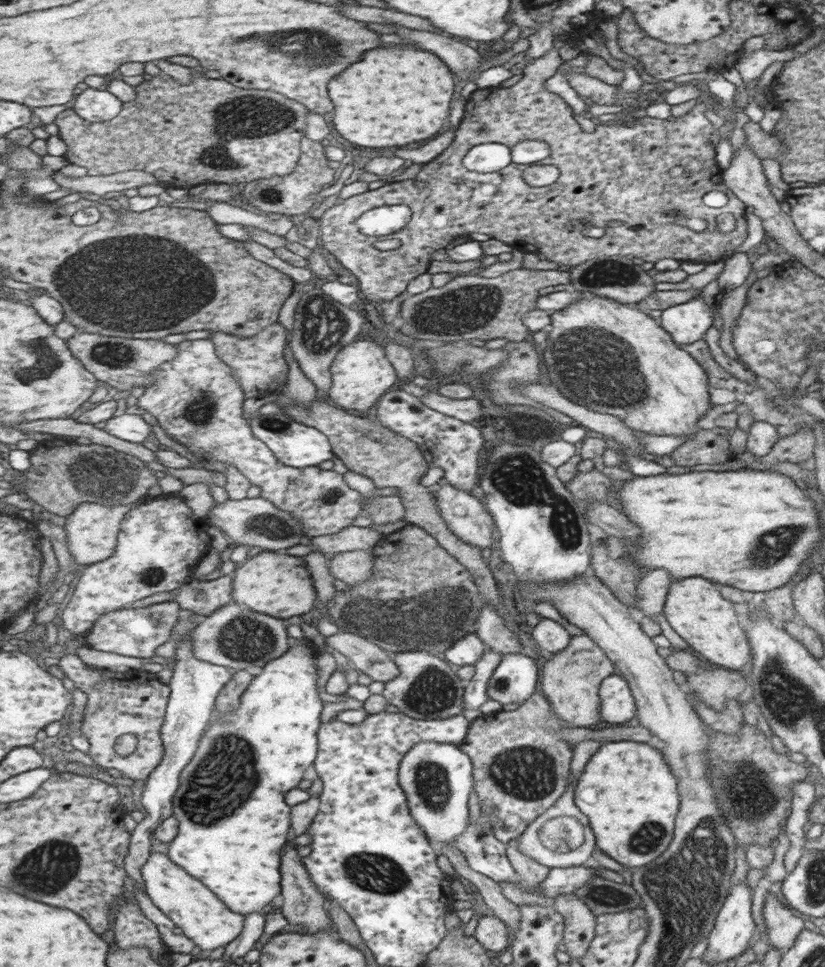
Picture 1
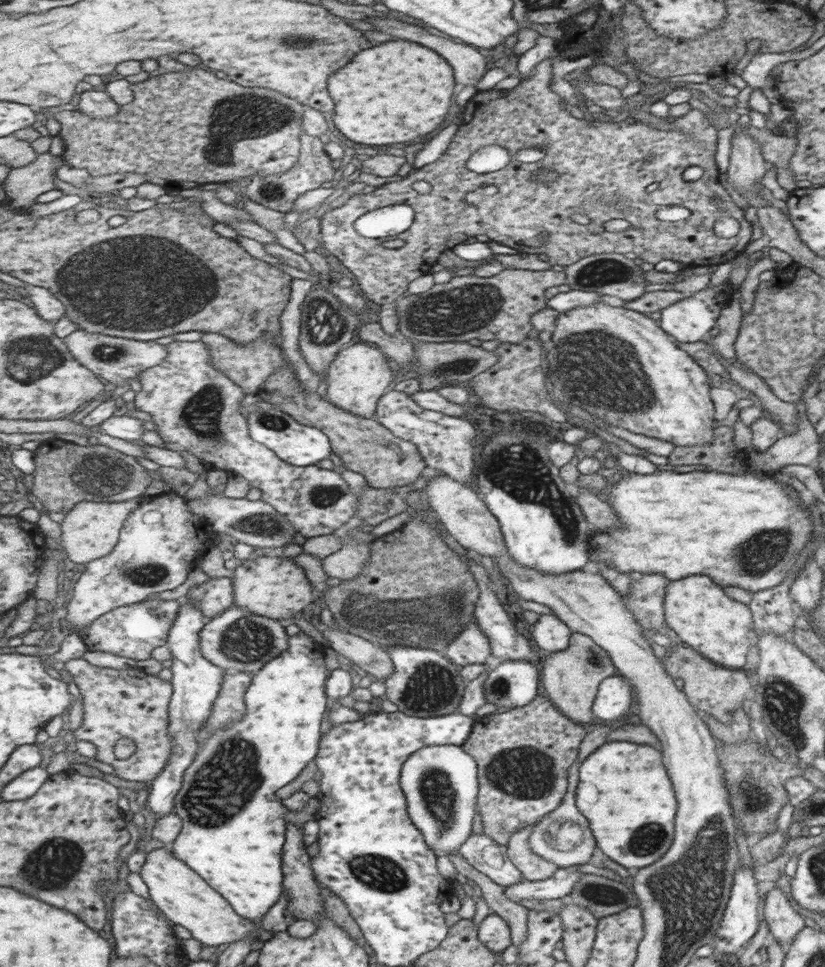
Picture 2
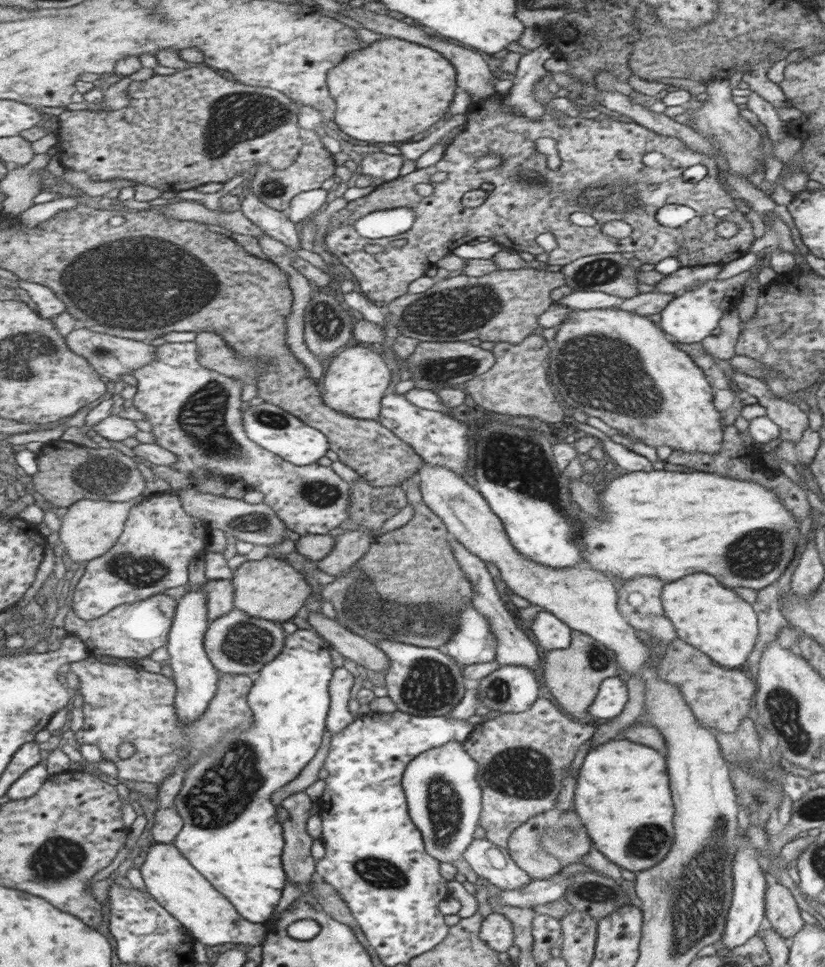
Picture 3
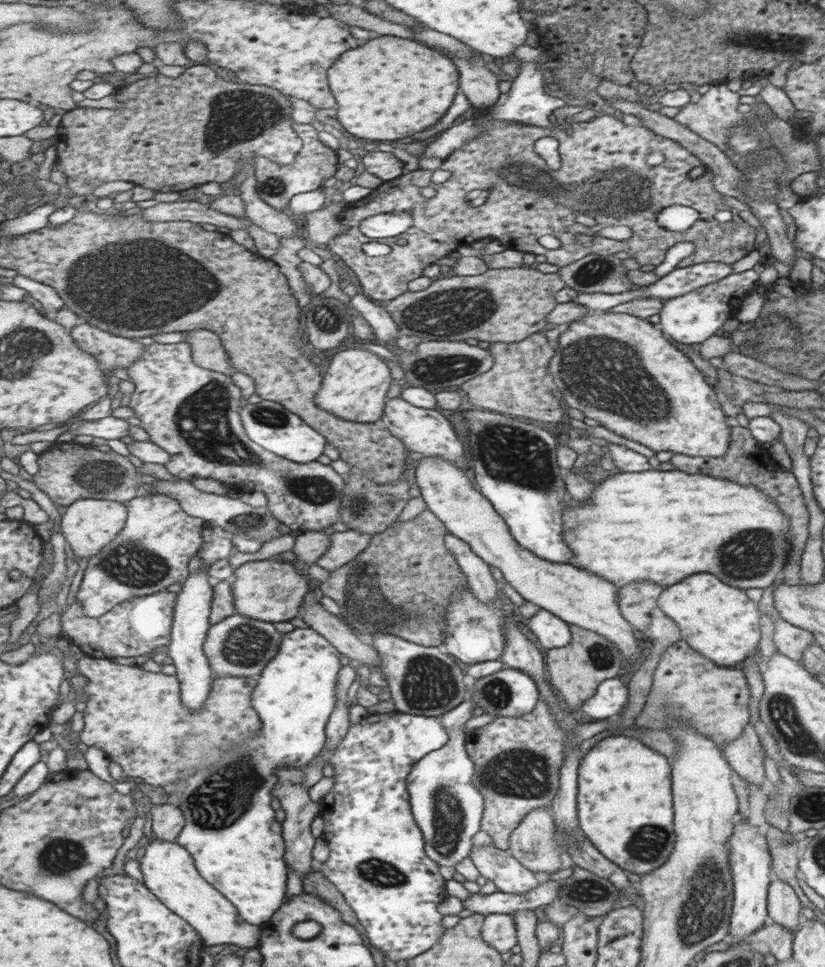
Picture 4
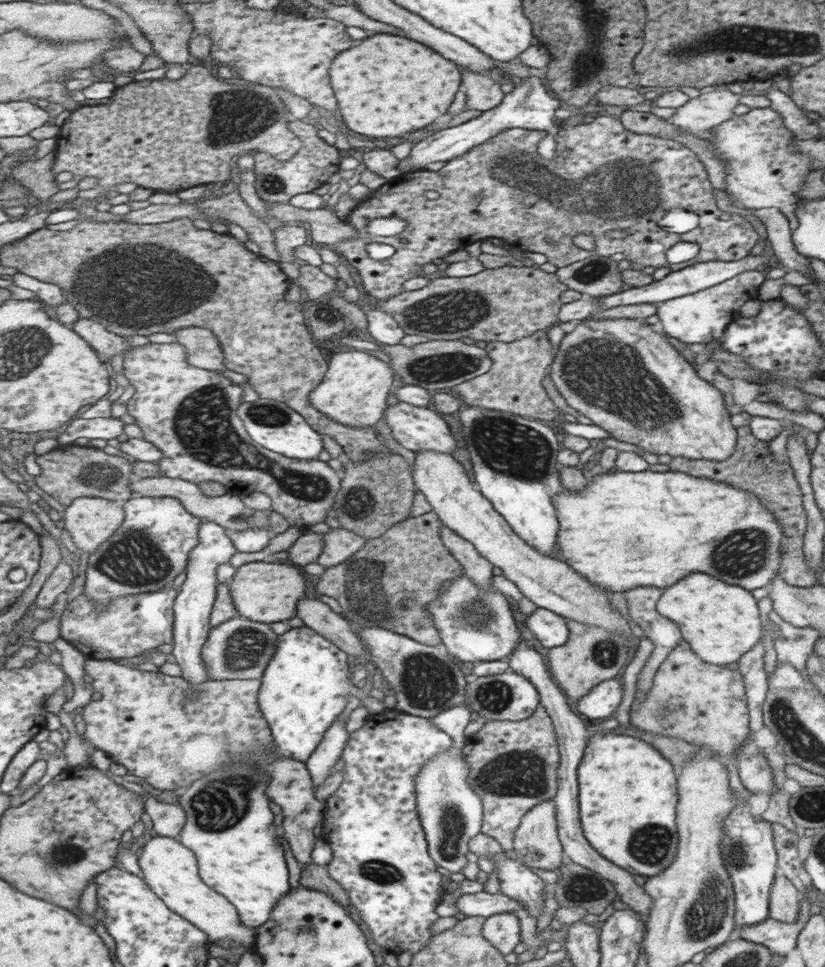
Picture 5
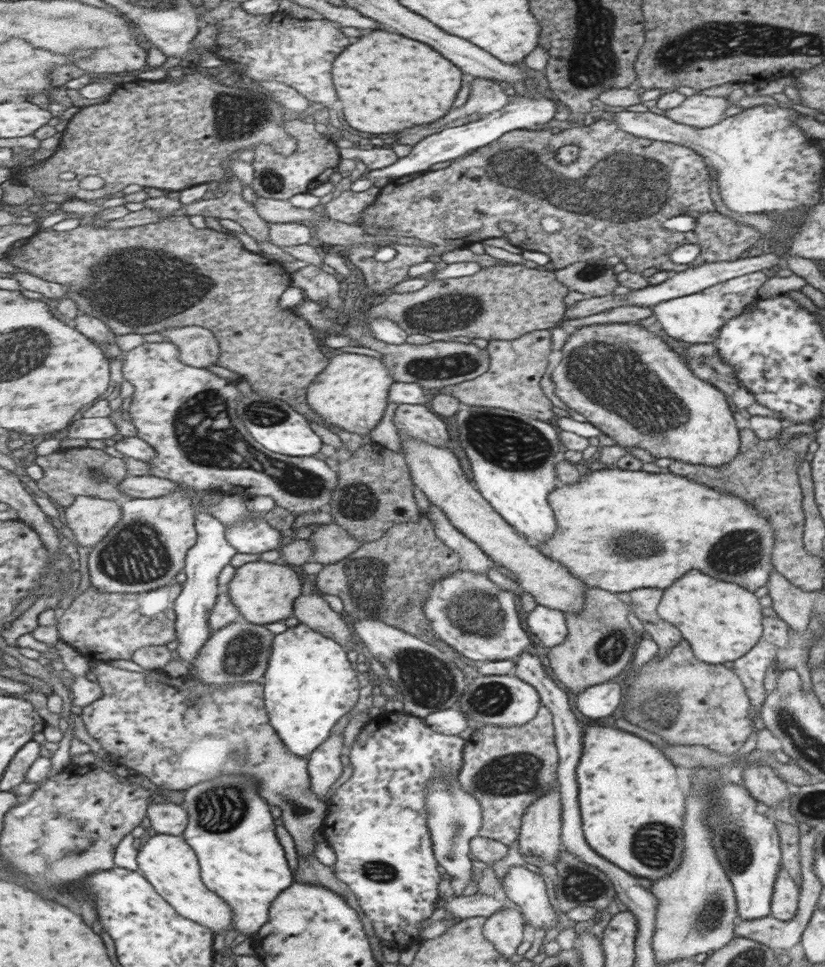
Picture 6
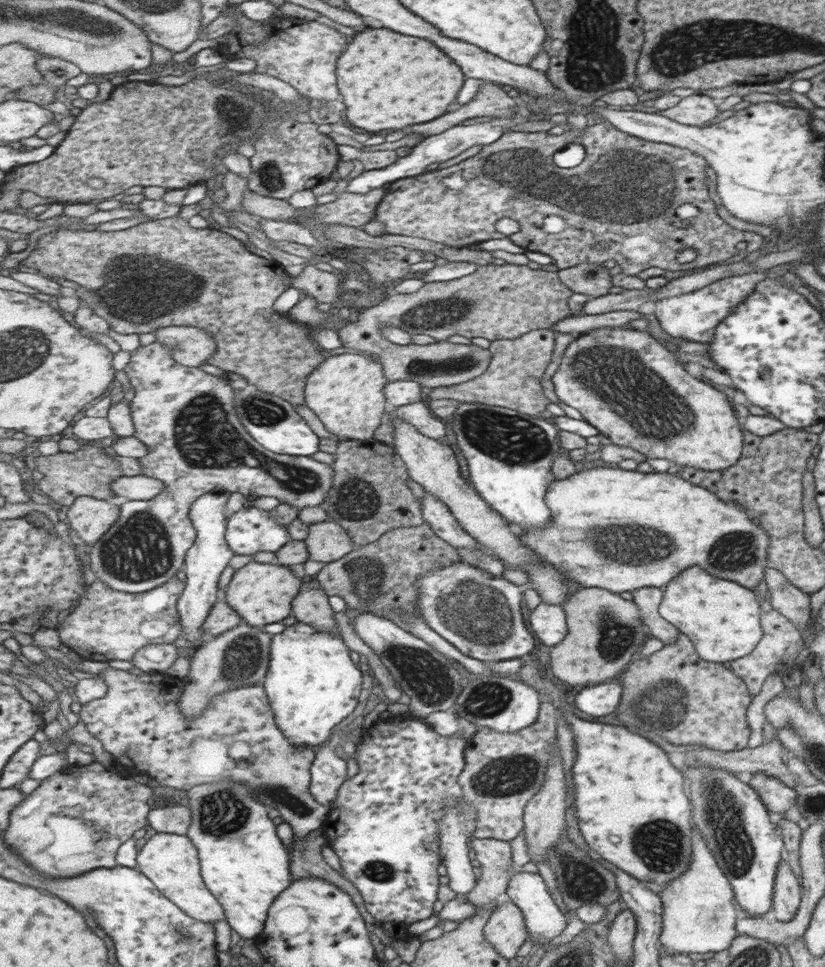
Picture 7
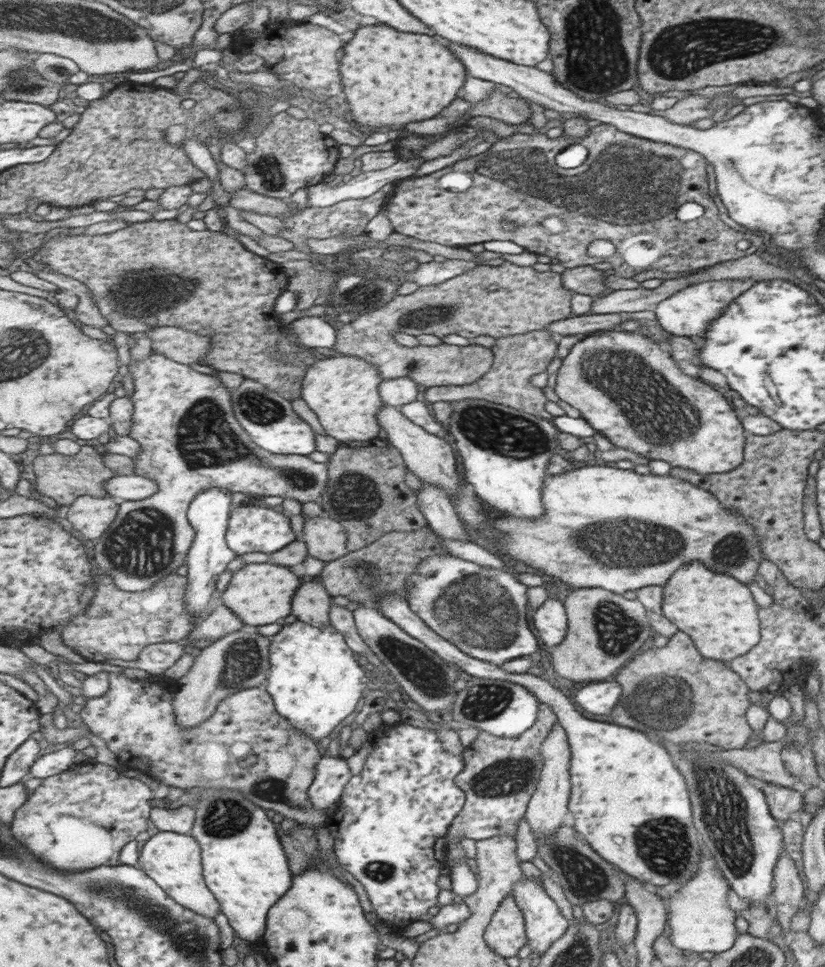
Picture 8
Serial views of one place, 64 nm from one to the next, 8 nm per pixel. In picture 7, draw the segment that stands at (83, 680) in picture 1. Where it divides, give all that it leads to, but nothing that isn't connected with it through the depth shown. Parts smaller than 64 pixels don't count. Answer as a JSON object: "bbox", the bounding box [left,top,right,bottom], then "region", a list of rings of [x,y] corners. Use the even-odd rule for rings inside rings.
{"bbox":[79,667,331,839],"region":[[[107,667],[99,675],[107,682],[107,694],[82,705],[79,716],[89,732],[100,739],[104,749],[116,759],[117,768],[135,768],[141,774],[156,779],[162,786],[185,791],[207,782],[243,782],[251,789],[254,798],[279,811],[298,838],[307,839],[313,832],[325,828],[331,808],[320,804],[311,791],[312,766],[317,748],[297,748],[289,742],[285,732],[277,726],[277,718],[263,683],[221,693],[213,697],[205,713],[187,720],[187,715],[183,715],[179,706],[183,694],[179,680],[169,680],[170,676],[165,676],[165,680],[153,682],[153,673],[131,674],[112,667]]]}

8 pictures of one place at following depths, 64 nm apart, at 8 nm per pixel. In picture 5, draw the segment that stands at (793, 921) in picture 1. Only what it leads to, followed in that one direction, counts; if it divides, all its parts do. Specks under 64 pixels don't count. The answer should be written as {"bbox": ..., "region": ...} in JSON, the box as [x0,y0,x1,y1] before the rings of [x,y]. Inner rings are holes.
{"bbox":[769,876,800,924],"region":[[[778,876],[769,893],[769,918],[793,924],[800,914],[797,890],[787,878]]]}

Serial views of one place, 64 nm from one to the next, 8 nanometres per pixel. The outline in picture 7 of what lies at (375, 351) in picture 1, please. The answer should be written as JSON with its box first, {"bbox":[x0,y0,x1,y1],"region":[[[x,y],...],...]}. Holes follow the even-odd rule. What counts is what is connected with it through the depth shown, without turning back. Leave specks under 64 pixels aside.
{"bbox":[306,354,388,440],"region":[[[359,354],[333,356],[309,376],[306,405],[315,412],[325,428],[340,439],[371,440],[371,434],[383,416],[385,386],[388,382],[379,362]]]}

